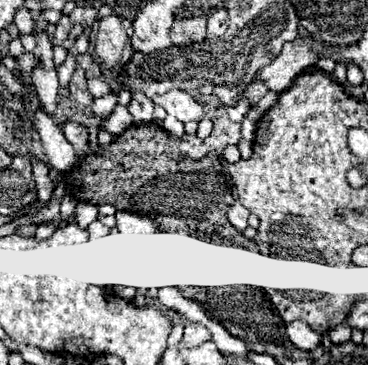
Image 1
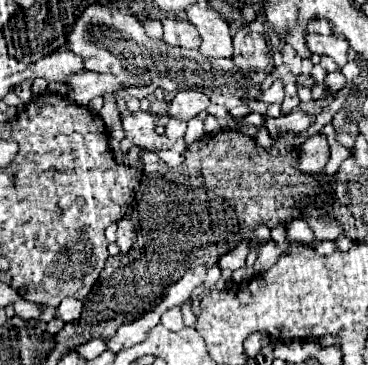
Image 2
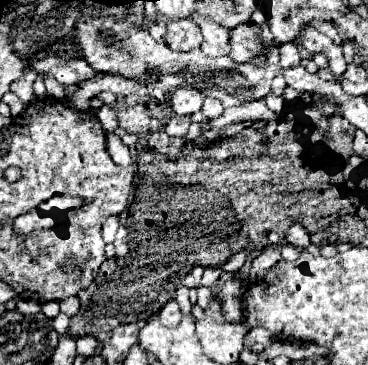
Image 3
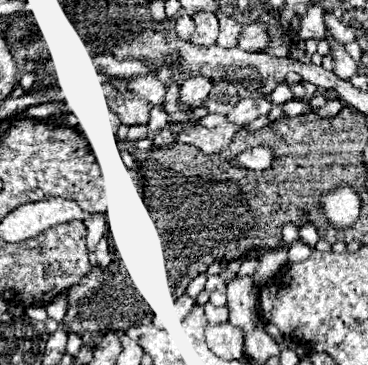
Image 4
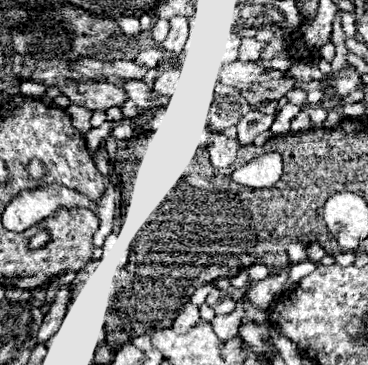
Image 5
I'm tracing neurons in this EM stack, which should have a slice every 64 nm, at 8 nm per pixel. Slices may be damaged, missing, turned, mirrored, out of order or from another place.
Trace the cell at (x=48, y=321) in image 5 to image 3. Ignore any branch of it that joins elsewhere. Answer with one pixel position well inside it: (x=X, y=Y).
(x=61, y=362)

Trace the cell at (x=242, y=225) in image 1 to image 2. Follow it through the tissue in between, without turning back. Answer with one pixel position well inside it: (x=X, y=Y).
(x=126, y=237)

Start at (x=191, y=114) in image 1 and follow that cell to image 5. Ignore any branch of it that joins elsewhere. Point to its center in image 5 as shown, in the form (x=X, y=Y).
(x=170, y=81)

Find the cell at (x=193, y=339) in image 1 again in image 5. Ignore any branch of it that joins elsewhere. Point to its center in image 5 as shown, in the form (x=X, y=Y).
(x=187, y=319)

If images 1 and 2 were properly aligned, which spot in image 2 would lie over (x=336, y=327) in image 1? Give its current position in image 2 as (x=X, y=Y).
(x=31, y=310)

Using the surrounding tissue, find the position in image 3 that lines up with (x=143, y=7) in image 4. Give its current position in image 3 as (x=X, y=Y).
(x=124, y=16)

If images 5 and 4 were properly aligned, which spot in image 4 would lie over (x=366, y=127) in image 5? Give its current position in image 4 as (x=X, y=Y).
(x=364, y=114)

